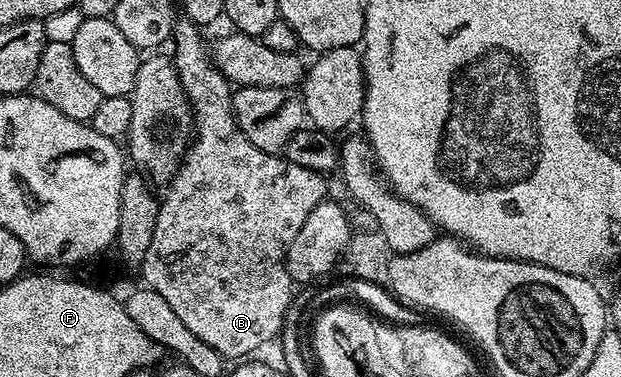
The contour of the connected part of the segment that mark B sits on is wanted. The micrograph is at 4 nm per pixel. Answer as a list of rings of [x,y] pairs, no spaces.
[[[185,17],[177,18],[172,27],[170,58],[172,63],[175,64],[177,76],[180,78],[185,97],[187,97],[191,107],[194,138],[184,152],[183,160],[176,174],[167,184],[166,190],[168,192],[162,195],[160,199],[158,221],[154,225],[154,237],[150,237],[150,249],[146,249],[146,257],[138,271],[139,274],[144,274],[143,286],[147,290],[160,294],[165,299],[166,305],[170,305],[170,309],[174,309],[176,316],[182,320],[182,325],[186,325],[186,329],[190,329],[190,333],[194,333],[194,337],[206,341],[206,345],[210,345],[210,349],[214,349],[219,355],[223,355],[225,360],[240,361],[251,356],[248,354],[251,351],[258,350],[263,343],[270,342],[272,338],[275,340],[281,334],[287,309],[294,303],[294,300],[292,300],[294,281],[290,277],[286,262],[288,246],[290,241],[294,241],[298,229],[302,229],[306,217],[310,217],[313,209],[329,198],[328,183],[324,180],[327,178],[321,172],[311,171],[302,165],[294,165],[289,159],[280,155],[271,155],[262,149],[258,149],[258,145],[251,143],[246,137],[246,133],[240,131],[240,126],[236,120],[236,112],[232,109],[233,84],[229,83],[227,77],[214,66],[209,44],[204,44],[204,39],[200,36],[200,33],[202,33],[201,28],[194,21]]]

